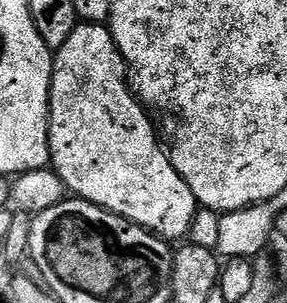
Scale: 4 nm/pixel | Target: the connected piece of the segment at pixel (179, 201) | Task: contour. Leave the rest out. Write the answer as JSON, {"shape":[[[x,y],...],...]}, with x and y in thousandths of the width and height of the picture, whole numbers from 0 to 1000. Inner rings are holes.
{"shape":[[[265,76],[226,152],[188,162],[178,248],[178,399],[171,403],[174,551],[213,584],[237,637],[352,680],[512,752],[585,799],[613,799],[679,726],[679,644],[617,574],[596,518],[554,479],[540,422],[502,347],[449,287],[449,228],[369,76]]]}

